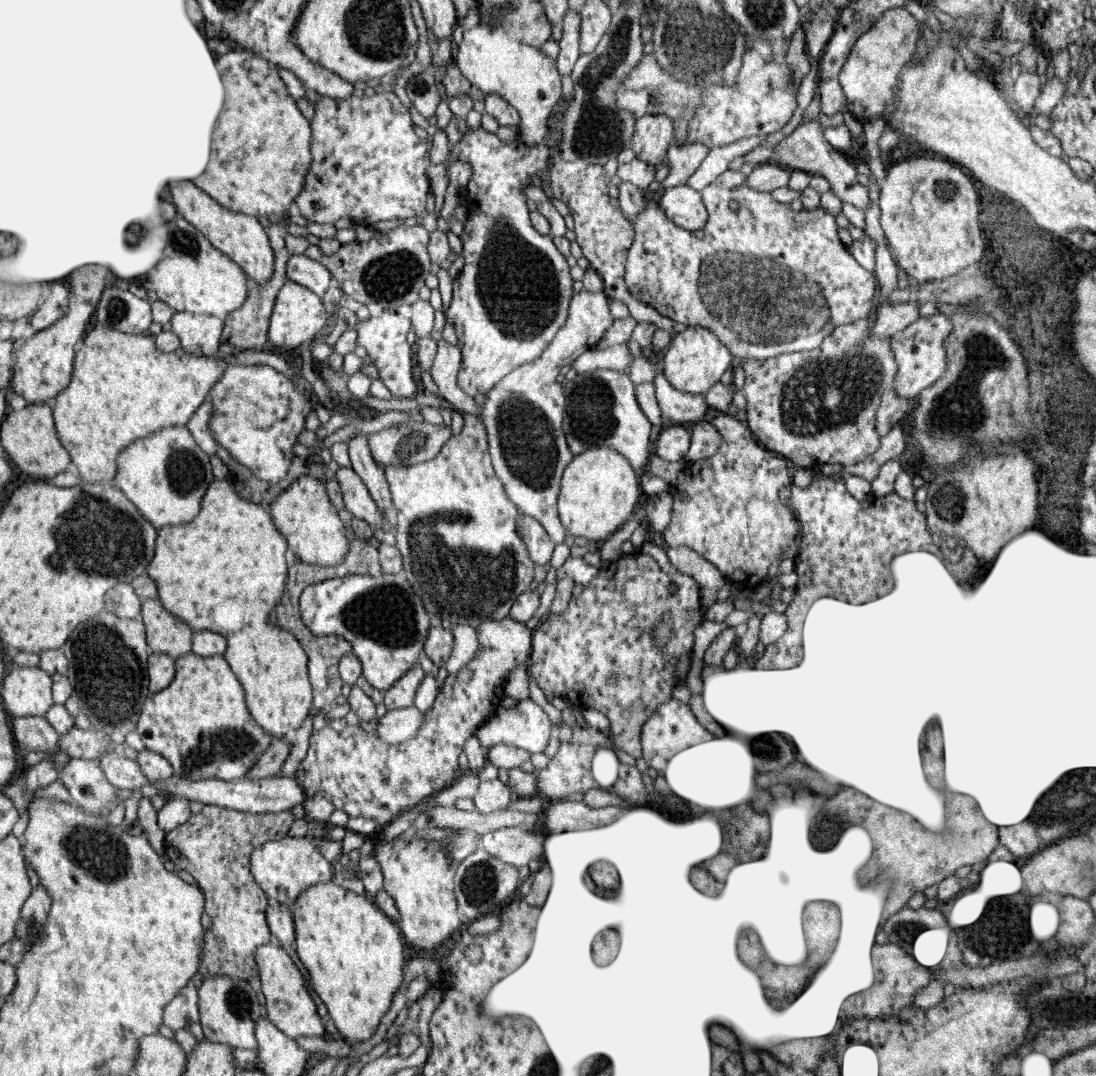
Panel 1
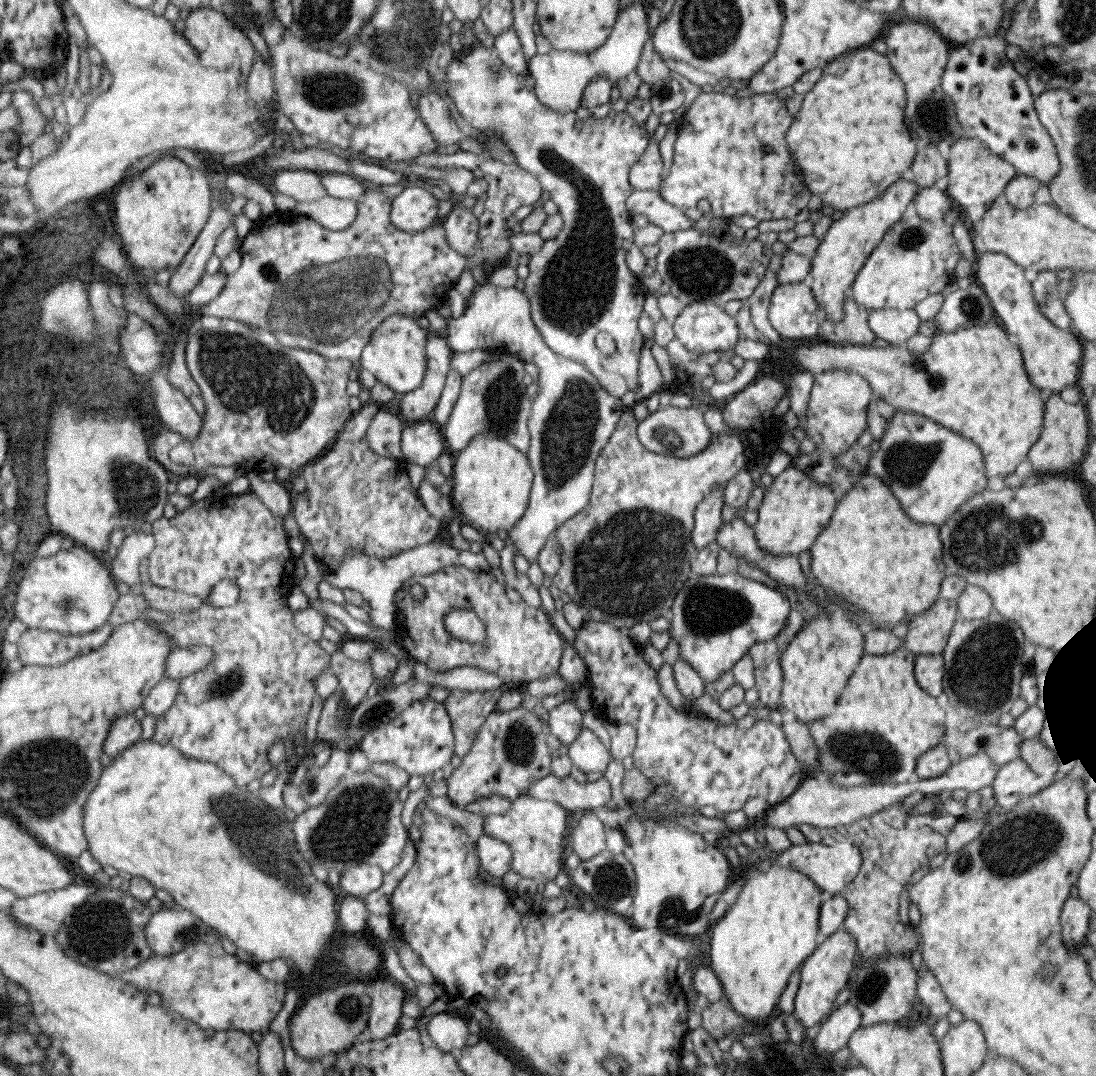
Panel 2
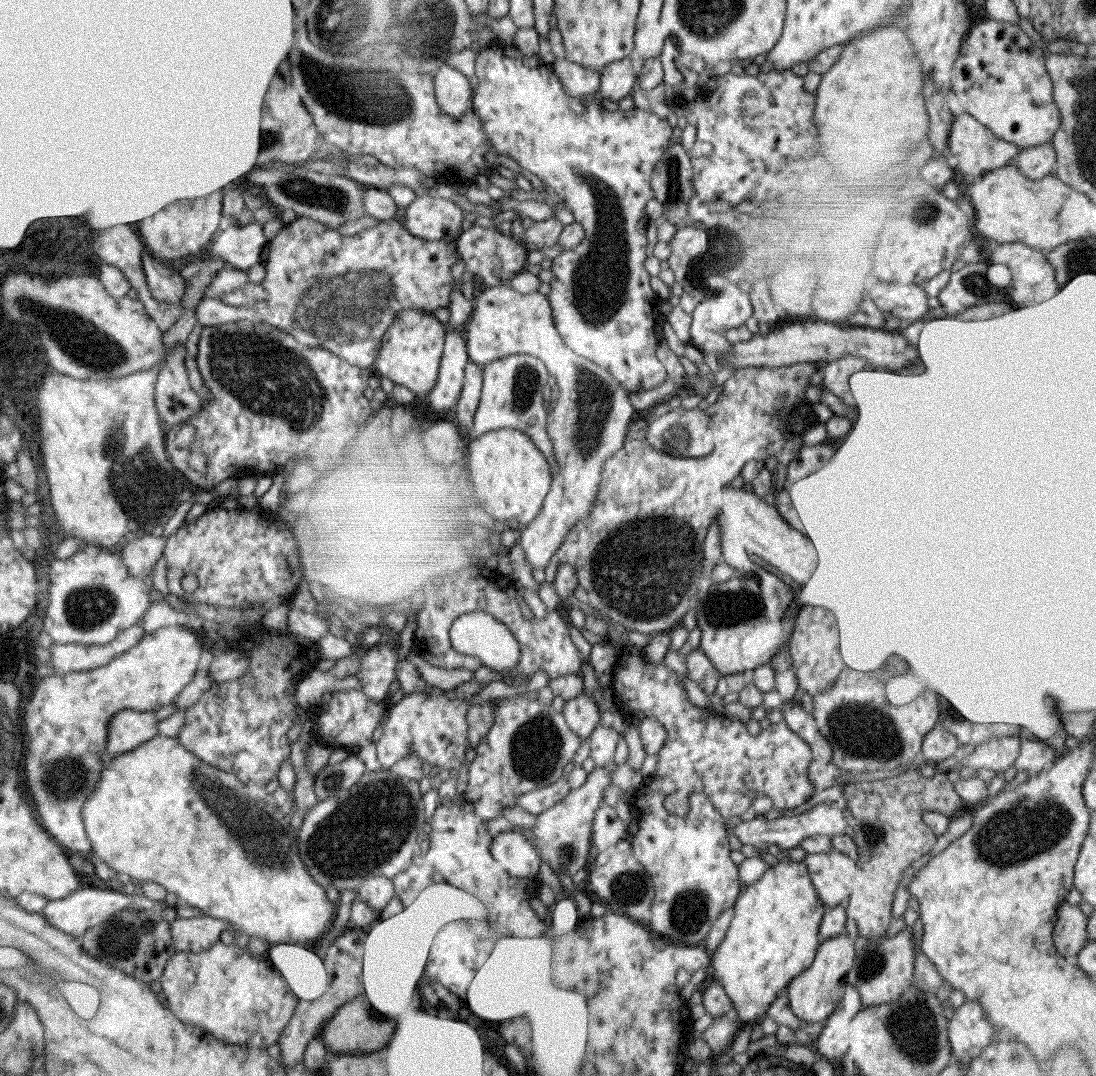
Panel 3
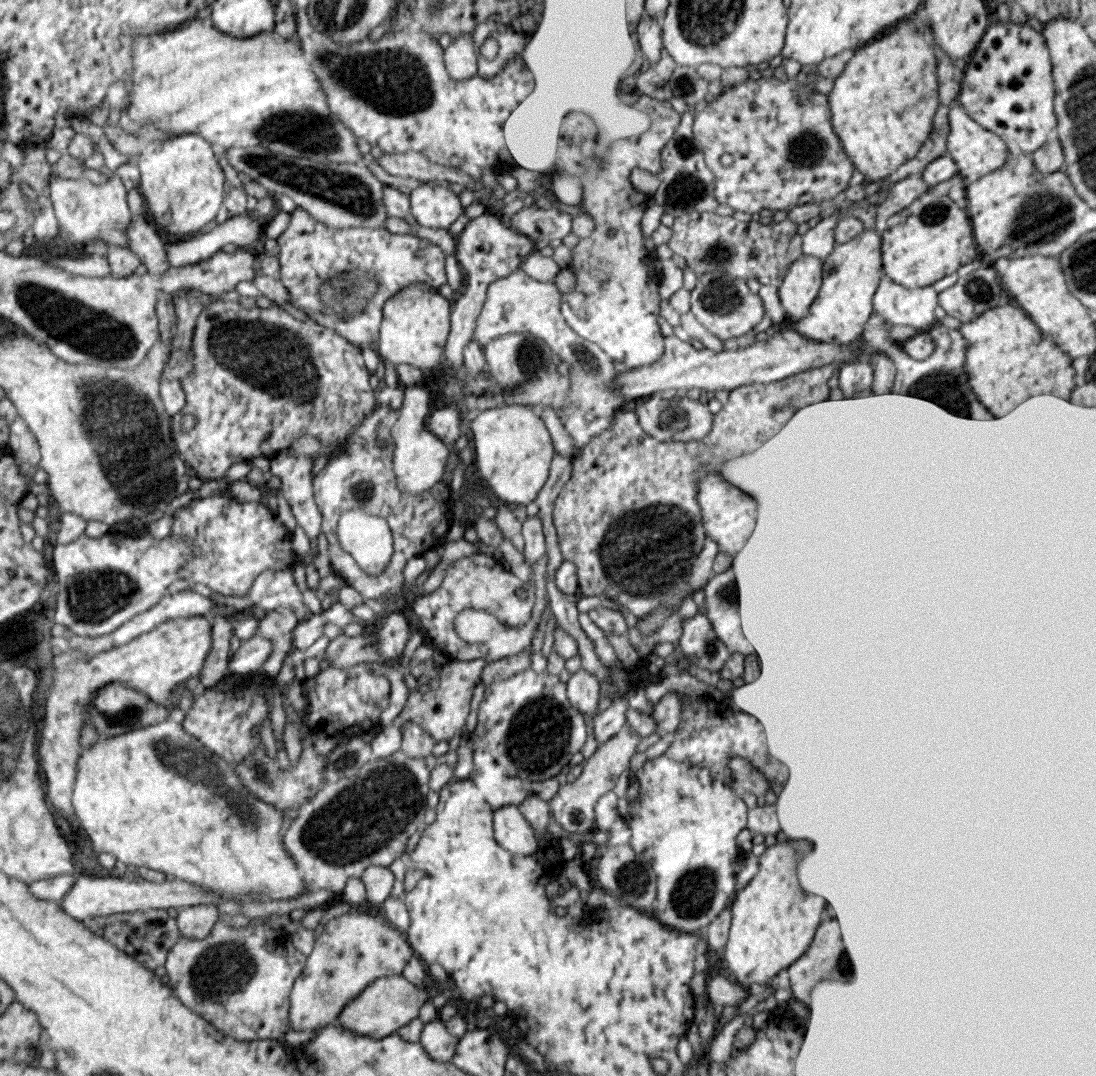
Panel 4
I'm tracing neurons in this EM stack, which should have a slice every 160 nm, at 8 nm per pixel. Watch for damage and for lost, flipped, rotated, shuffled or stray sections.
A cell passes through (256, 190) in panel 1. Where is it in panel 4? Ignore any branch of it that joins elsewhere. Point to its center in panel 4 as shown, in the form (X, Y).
(883, 106)

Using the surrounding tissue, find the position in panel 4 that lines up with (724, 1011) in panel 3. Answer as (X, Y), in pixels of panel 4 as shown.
(722, 999)

